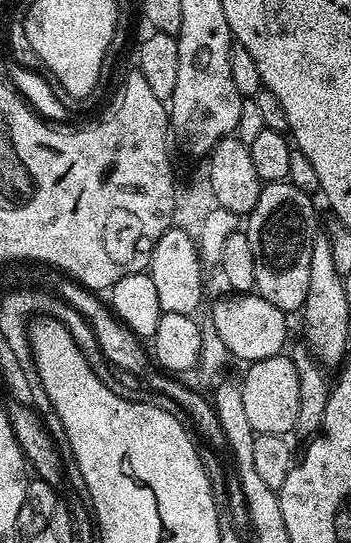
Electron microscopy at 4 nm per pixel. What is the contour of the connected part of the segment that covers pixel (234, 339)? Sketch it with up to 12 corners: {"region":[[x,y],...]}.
{"region":[[258,293],[214,305],[210,322],[232,358],[282,354],[286,312]]}

